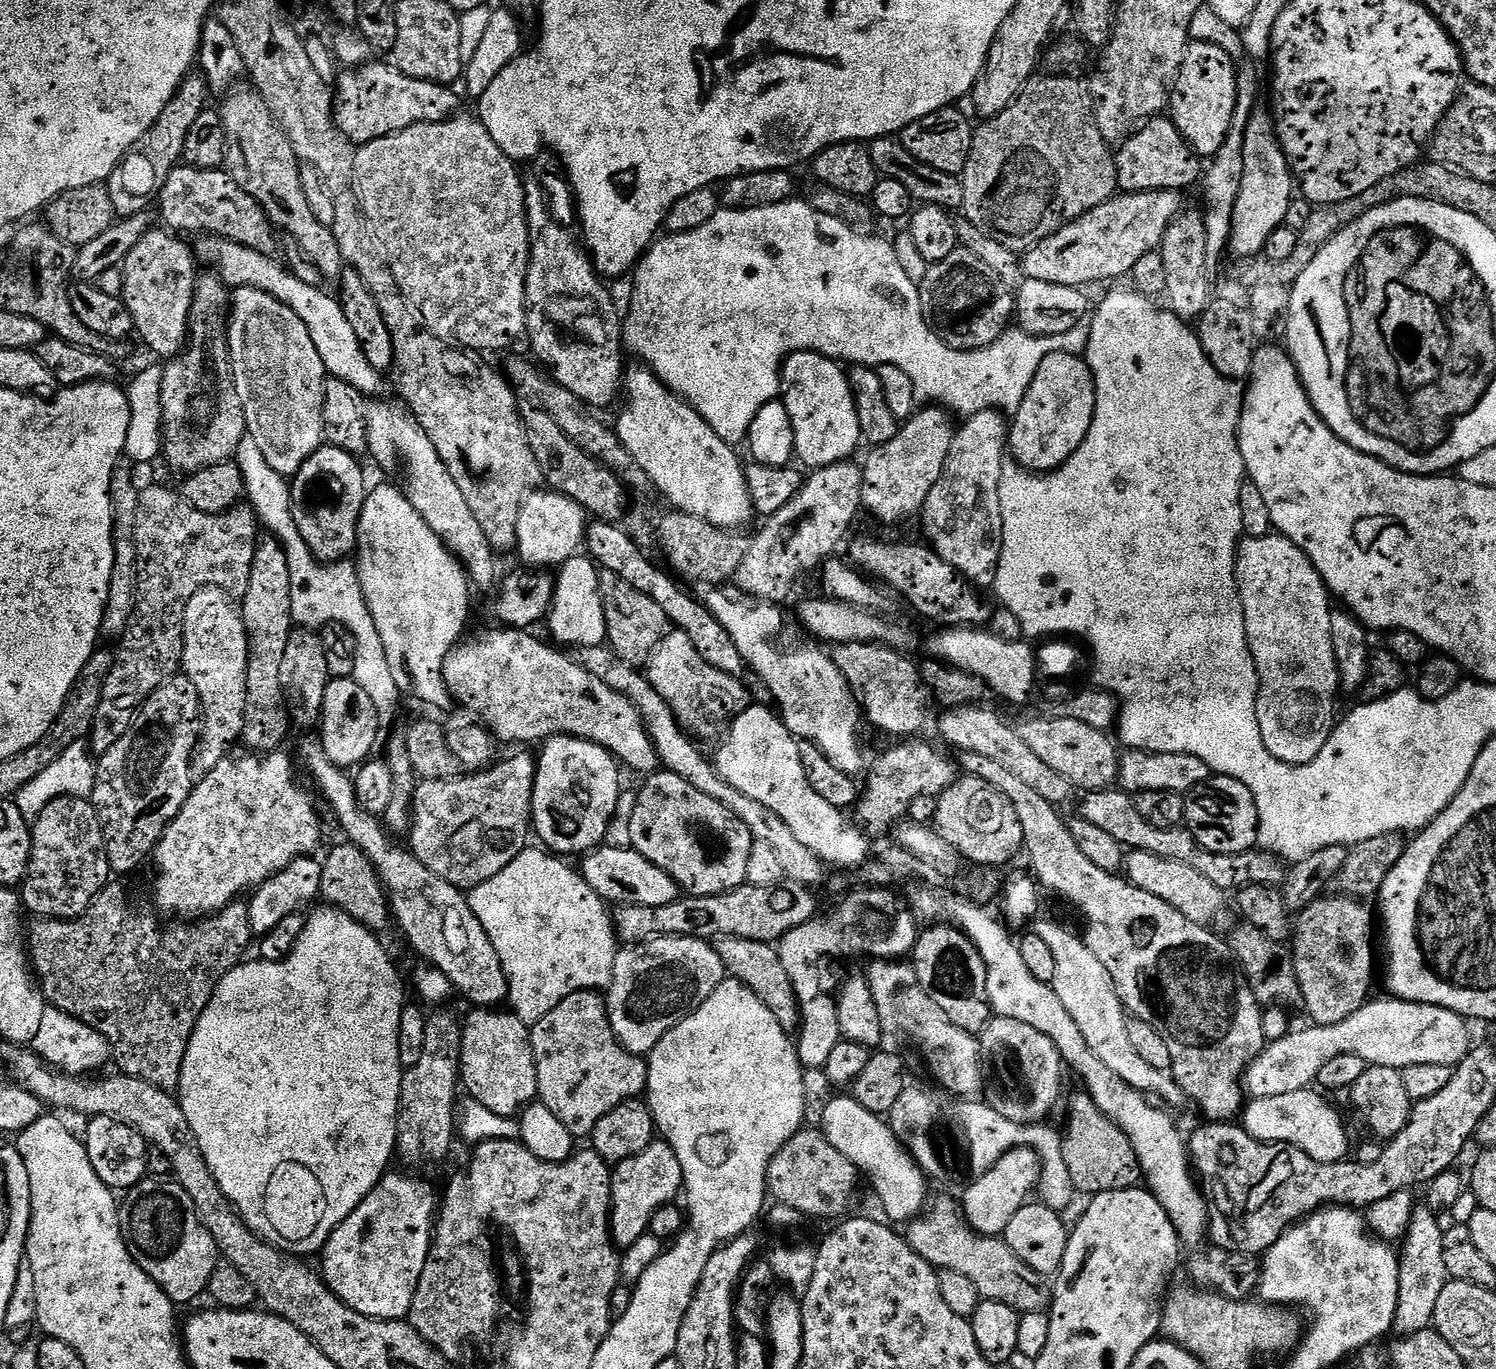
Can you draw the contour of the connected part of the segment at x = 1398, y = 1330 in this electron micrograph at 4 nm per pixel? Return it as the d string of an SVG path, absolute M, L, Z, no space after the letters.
M1427 1206L1412 1209L1412 1221L1408 1234L1402 1241L1404 1253L1399 1253L1400 1281L1398 1282L1398 1306L1394 1314L1392 1332L1403 1338L1426 1330L1434 1318L1434 1306L1438 1306L1438 1294L1442 1294L1449 1279L1443 1262L1443 1236L1445 1229L1440 1226L1437 1215Z

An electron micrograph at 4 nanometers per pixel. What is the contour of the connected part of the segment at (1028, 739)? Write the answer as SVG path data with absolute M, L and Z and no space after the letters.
M1049 718L1041 724L1019 725L1018 734L1022 742L1026 742L1026 746L1030 746L1030 750L1038 754L1038 758L1042 758L1050 770L1054 770L1054 774L1062 774L1062 778L1069 780L1073 789L1096 792L1099 788L1108 788L1111 780L1113 783L1117 779L1117 745L1114 740L1112 745L1108 732L1099 732L1072 718Z

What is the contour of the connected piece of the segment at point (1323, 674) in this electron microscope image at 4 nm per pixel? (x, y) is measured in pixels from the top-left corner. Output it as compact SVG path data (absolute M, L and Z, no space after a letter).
M1269 534L1267 536L1254 536L1241 539L1240 546L1236 550L1236 591L1241 594L1242 610L1246 614L1245 626L1248 640L1248 651L1250 653L1250 663L1254 669L1256 679L1256 707L1259 711L1258 730L1262 734L1262 742L1270 754L1281 760L1283 764L1308 764L1326 746L1333 728L1338 723L1336 716L1336 692L1338 693L1338 669L1337 662L1331 644L1331 616L1334 608L1328 605L1330 593L1328 587L1324 585L1324 580L1318 574L1318 570L1310 562L1310 558L1294 542L1290 542L1279 534Z

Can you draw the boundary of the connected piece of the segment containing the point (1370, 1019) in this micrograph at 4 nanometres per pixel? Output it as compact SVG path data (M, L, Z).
M1369 999L1368 1003L1354 1010L1350 1018L1337 1024L1307 1026L1308 1028L1302 1029L1301 1032L1292 1030L1282 1039L1271 1041L1244 1072L1243 1091L1248 1091L1252 1100L1278 1098L1278 1094L1294 1094L1294 1090L1309 1087L1315 1081L1318 1070L1322 1070L1322 1066L1326 1066L1330 1058L1338 1058L1338 1054L1358 1054L1358 1058L1362 1058L1370 1066L1390 1066L1401 1070L1410 1066L1455 1066L1464 1059L1470 1047L1467 1028L1469 1025L1465 1017L1438 1006L1415 1004L1412 1000L1387 999Z

